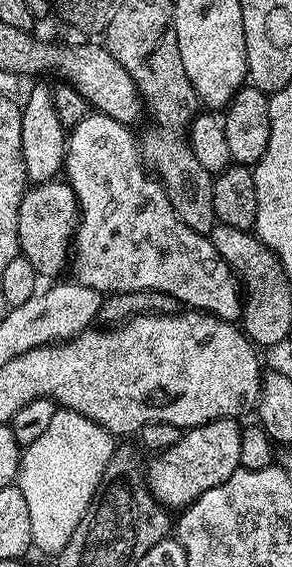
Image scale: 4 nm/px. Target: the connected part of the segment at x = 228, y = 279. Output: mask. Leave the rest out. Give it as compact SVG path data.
M97 111L87 113L80 123L76 123L69 130L66 138L66 159L64 162L64 177L74 192L74 199L78 206L78 216L76 218L76 228L72 238L72 269L74 265L73 280L84 287L92 287L97 293L109 295L109 293L142 293L145 289L155 289L158 293L167 293L170 297L175 297L179 301L179 306L189 307L194 311L201 311L210 314L211 317L219 317L221 321L237 322L242 316L242 302L244 294L240 288L240 282L234 276L234 270L226 262L223 250L218 249L210 242L209 236L192 231L174 213L173 207L168 203L168 195L164 187L153 176L148 175L148 170L143 162L140 152L139 142L130 134L131 130L127 126L121 125L116 119Z

